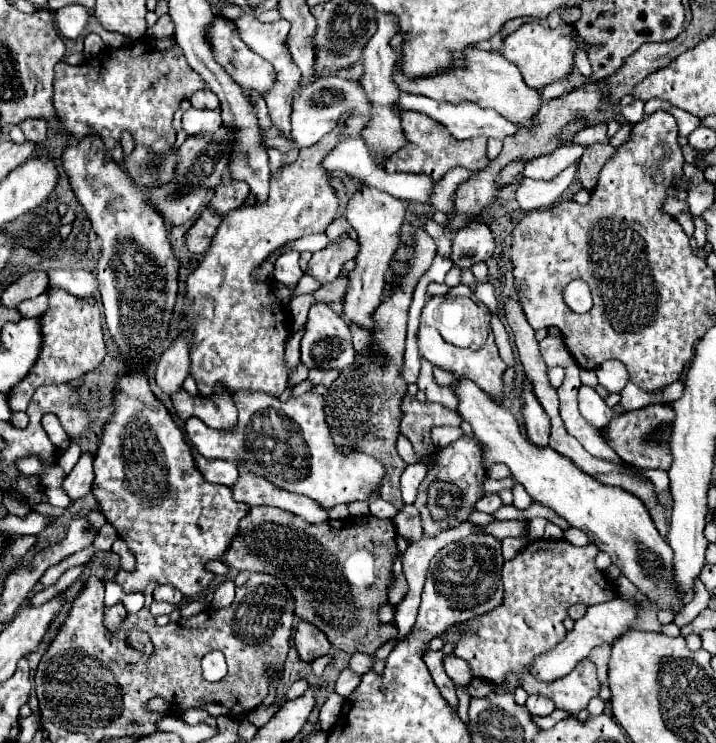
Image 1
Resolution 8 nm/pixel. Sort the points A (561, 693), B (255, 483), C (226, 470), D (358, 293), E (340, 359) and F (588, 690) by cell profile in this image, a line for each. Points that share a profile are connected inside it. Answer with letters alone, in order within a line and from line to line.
A F
B
C
D
E

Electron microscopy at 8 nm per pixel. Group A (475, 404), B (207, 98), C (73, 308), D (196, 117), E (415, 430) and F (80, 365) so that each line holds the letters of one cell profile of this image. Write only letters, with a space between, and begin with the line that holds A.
A
B
C F
D
E

